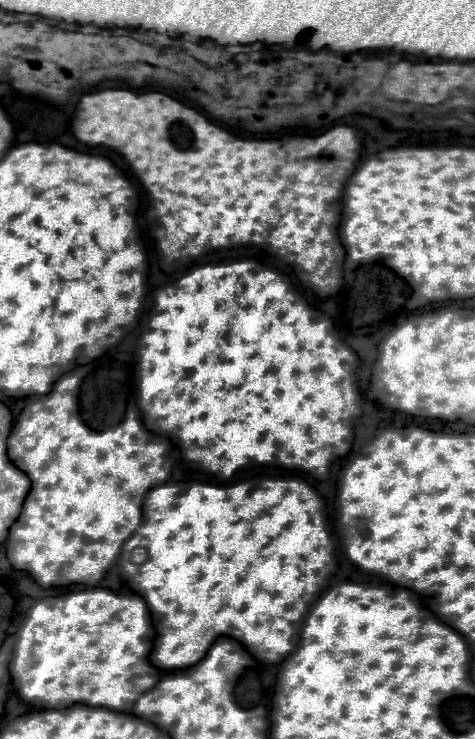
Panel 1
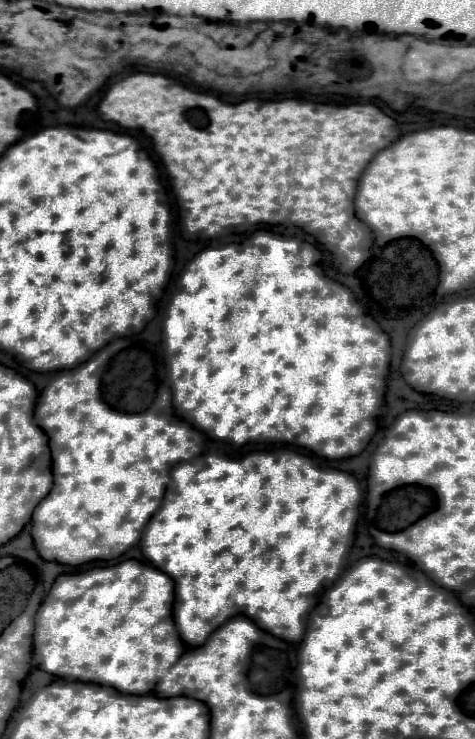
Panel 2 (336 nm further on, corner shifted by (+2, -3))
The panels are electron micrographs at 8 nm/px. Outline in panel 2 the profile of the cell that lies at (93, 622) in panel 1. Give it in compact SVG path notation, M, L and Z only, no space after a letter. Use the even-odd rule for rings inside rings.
M128 557L112 563L98 563L80 573L62 573L36 615L34 659L44 671L56 677L108 685L126 695L146 695L186 649L174 625L172 603L174 579L146 561Z

